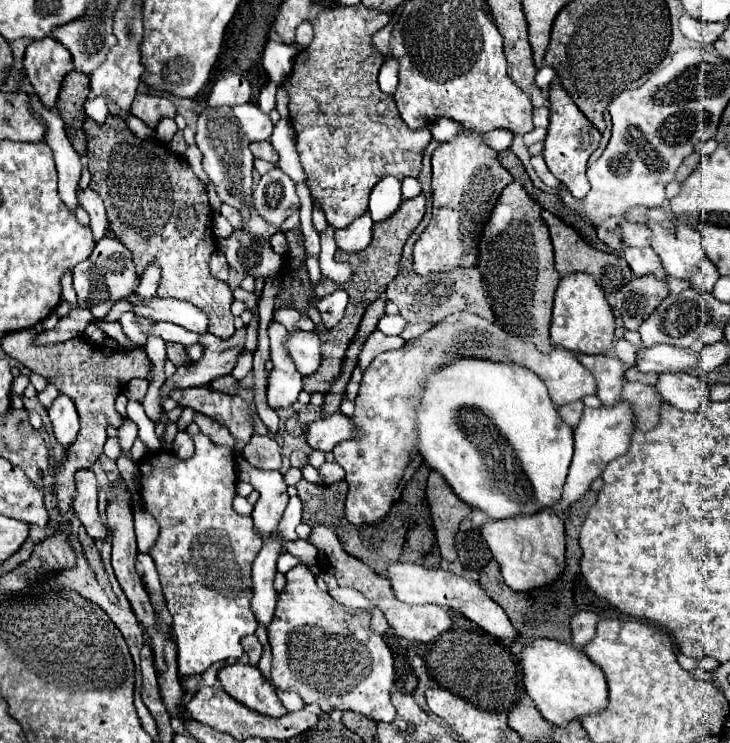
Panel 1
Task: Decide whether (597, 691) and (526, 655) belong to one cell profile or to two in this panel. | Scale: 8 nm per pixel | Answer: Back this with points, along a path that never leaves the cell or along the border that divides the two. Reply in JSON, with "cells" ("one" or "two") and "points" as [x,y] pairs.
{"cells":"one","points":[[566,690]]}

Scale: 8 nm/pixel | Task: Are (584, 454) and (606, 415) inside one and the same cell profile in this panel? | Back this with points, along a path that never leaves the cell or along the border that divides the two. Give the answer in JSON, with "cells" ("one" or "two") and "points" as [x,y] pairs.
{"cells":"one","points":[[591,435]]}

